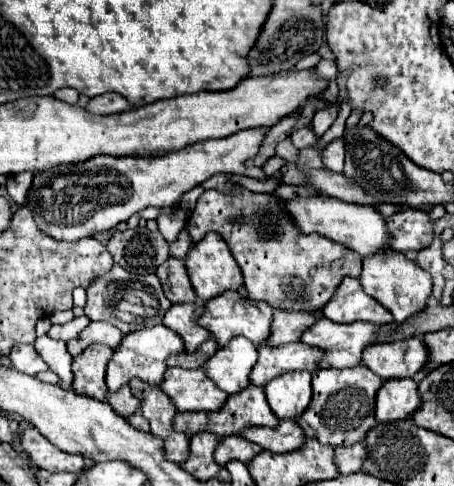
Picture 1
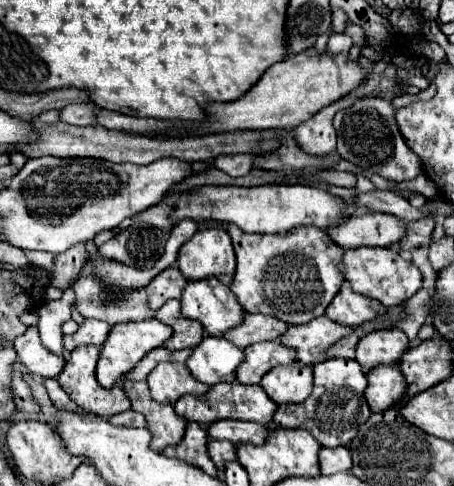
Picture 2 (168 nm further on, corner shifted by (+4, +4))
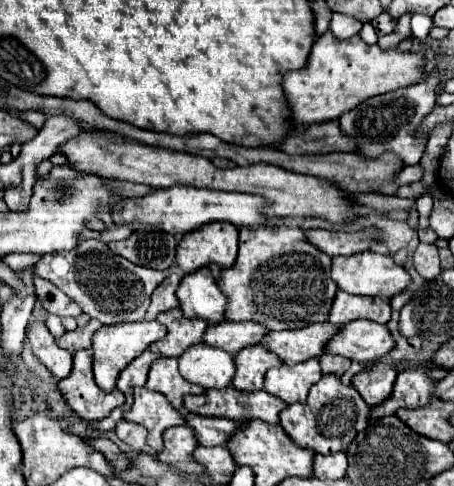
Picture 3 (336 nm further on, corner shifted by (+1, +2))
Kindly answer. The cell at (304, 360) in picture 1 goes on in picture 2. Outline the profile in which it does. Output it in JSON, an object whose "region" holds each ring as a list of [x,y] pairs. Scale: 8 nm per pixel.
{"region":[[[257,342],[247,346],[243,352],[245,360],[235,370],[241,384],[259,384],[263,374],[273,366],[295,362],[295,352],[291,348],[283,348],[281,342]]]}

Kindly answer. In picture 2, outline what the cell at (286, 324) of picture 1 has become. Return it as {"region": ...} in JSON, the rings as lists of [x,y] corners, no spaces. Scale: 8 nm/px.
{"region":[[[247,314],[245,320],[237,328],[229,328],[229,332],[225,332],[223,338],[235,344],[237,348],[247,348],[255,342],[277,340],[281,332],[285,332],[285,328],[287,324],[281,324],[281,320],[273,320],[273,316]]]}

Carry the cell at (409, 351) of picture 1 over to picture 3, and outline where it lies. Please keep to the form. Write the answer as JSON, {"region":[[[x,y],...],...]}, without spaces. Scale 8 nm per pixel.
{"region":[[[354,320],[340,328],[340,332],[328,342],[326,350],[366,364],[384,358],[394,344],[396,342],[386,326],[372,320]]]}

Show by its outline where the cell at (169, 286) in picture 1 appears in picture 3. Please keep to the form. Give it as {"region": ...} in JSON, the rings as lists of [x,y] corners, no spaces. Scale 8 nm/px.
{"region":[[[170,272],[168,278],[154,290],[150,308],[148,308],[148,312],[146,312],[146,320],[154,320],[160,312],[178,306],[176,288],[180,286],[180,280],[182,280],[182,274],[180,274],[180,272]]]}

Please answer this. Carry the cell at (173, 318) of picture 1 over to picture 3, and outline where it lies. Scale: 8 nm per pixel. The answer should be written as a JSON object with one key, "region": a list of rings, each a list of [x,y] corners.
{"region":[[[180,308],[166,310],[156,320],[168,328],[168,336],[160,342],[154,342],[150,348],[154,352],[160,352],[164,356],[174,356],[174,358],[184,354],[190,346],[200,344],[204,332],[208,328],[208,322],[204,322],[200,318],[192,318],[192,320],[184,318]]]}

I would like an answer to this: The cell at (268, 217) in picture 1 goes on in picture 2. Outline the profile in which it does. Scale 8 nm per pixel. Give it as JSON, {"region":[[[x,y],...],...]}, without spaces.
{"region":[[[231,224],[223,226],[229,232],[237,254],[237,270],[229,288],[245,312],[275,316],[289,324],[305,324],[325,314],[325,308],[343,284],[343,276],[339,274],[343,248],[333,244],[323,230],[301,226],[297,236],[263,236],[247,234]]]}

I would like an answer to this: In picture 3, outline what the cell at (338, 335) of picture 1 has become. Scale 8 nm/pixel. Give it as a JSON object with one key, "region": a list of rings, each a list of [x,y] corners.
{"region":[[[318,322],[300,330],[268,332],[268,336],[262,340],[262,346],[280,356],[284,364],[294,366],[310,358],[322,356],[326,342],[332,340],[338,330],[340,328],[336,324]]]}

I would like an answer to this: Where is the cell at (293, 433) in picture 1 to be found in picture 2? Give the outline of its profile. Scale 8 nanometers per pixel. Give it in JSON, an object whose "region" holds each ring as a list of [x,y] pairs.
{"region":[[[217,420],[207,428],[207,434],[213,440],[229,440],[233,444],[241,444],[241,442],[261,444],[265,442],[269,428],[243,420]]]}

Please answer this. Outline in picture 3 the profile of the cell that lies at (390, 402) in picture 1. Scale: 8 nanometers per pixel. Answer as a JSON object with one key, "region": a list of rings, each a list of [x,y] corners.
{"region":[[[374,364],[370,370],[354,376],[352,384],[368,402],[368,406],[378,406],[392,394],[396,374],[396,368],[390,364]]]}

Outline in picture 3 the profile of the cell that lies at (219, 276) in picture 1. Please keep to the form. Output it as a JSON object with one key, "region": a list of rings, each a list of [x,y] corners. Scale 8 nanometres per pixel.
{"region":[[[212,222],[188,232],[176,246],[176,262],[184,274],[208,264],[230,268],[238,256],[238,228],[228,222]]]}

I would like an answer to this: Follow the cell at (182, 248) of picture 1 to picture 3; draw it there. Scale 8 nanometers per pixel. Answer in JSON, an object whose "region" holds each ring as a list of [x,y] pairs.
{"region":[[[82,240],[68,252],[44,254],[34,264],[34,272],[36,276],[50,280],[60,290],[64,290],[64,294],[76,300],[90,318],[96,318],[102,324],[110,326],[120,322],[144,320],[154,288],[168,276],[170,270],[136,266],[126,258],[112,254],[112,250],[108,250],[108,246],[100,240]]]}

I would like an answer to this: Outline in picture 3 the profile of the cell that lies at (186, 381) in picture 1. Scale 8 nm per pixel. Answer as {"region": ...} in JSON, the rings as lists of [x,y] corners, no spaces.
{"region":[[[176,358],[156,360],[150,368],[150,372],[148,372],[146,388],[164,394],[168,398],[170,406],[174,406],[176,410],[182,408],[182,398],[186,394],[202,394],[204,392],[204,388],[200,388],[196,384],[190,384],[188,380],[184,380],[180,376]]]}

